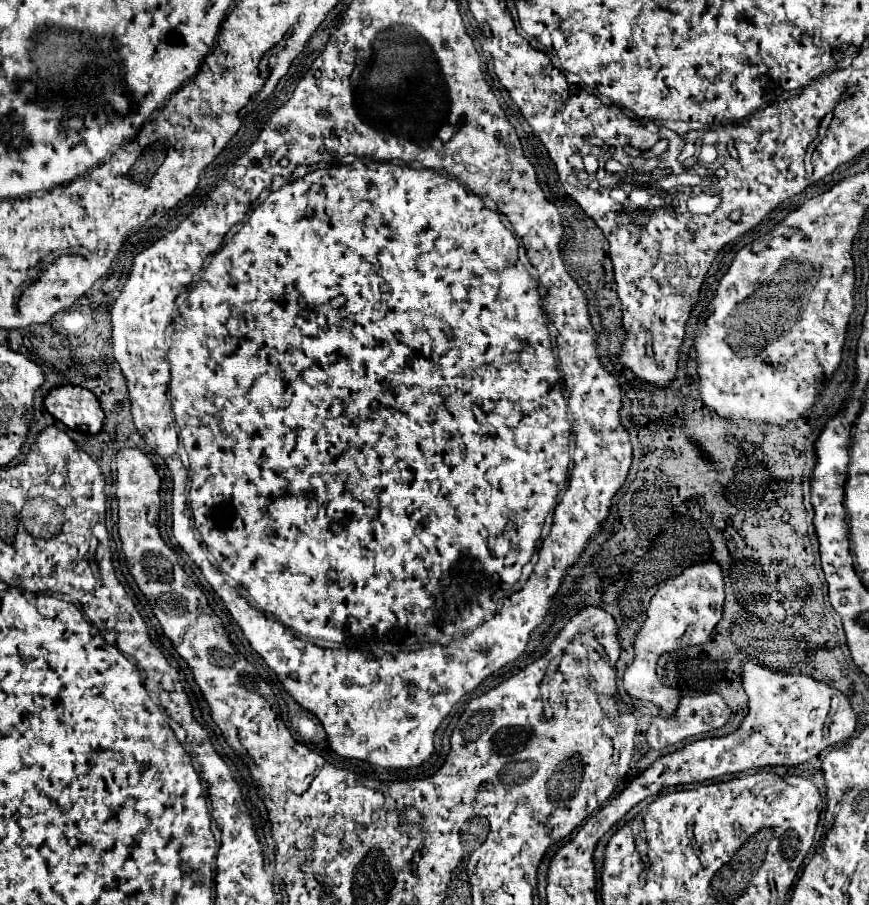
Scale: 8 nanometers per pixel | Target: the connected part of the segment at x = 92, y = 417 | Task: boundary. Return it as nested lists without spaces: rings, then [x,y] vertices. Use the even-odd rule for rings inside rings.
[[[63,386],[51,390],[45,398],[45,408],[51,416],[61,420],[67,428],[87,428],[91,434],[103,430],[105,414],[93,392],[79,386]]]

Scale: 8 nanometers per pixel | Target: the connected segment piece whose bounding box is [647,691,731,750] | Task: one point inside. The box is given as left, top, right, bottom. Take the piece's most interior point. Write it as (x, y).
(699, 715)

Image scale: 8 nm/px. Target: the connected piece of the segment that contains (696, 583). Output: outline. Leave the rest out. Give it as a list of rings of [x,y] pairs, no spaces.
[[[703,562],[691,568],[685,568],[677,578],[669,580],[659,592],[653,596],[649,606],[649,618],[645,620],[639,640],[637,652],[643,654],[647,650],[647,660],[659,658],[661,652],[673,652],[683,646],[705,644],[711,638],[711,630],[721,620],[723,600],[725,600],[725,582],[721,574],[721,566],[717,562]]]

